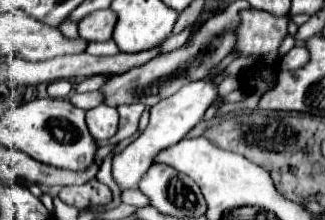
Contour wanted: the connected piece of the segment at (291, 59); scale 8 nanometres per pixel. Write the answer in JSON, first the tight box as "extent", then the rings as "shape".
{"extent":[280,45,308,71],"shape":[[[296,45],[288,55],[282,57],[282,63],[280,63],[280,69],[282,71],[294,71],[294,69],[300,69],[302,65],[308,63],[308,49],[302,47],[302,45]]]}

